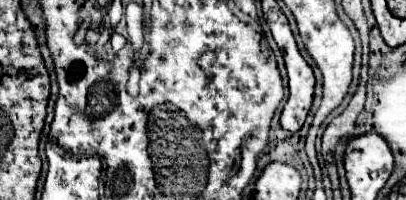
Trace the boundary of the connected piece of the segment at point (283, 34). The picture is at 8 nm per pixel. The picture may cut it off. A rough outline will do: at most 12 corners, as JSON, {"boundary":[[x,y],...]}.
{"boundary":[[270,25],[288,69],[280,125],[296,133],[312,107],[314,71],[290,25]]}

